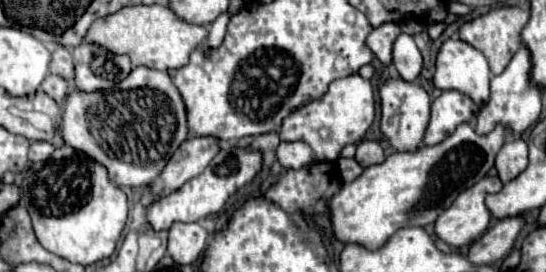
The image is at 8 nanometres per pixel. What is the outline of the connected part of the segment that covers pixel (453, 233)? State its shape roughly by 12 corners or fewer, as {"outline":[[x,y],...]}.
{"outline":[[483,177],[437,217],[435,233],[451,247],[469,245],[489,227],[489,193]]}

